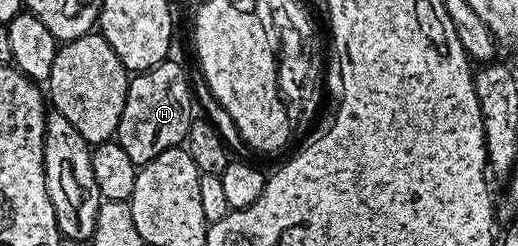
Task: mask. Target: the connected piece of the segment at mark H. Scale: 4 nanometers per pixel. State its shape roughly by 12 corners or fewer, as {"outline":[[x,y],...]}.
{"outline":[[174,58],[127,82],[114,139],[137,166],[180,147],[193,84]]}

